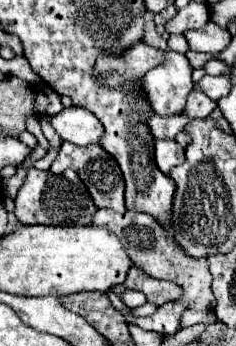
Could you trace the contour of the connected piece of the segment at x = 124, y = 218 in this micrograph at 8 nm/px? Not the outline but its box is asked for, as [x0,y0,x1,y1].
[93,209,213,309]

